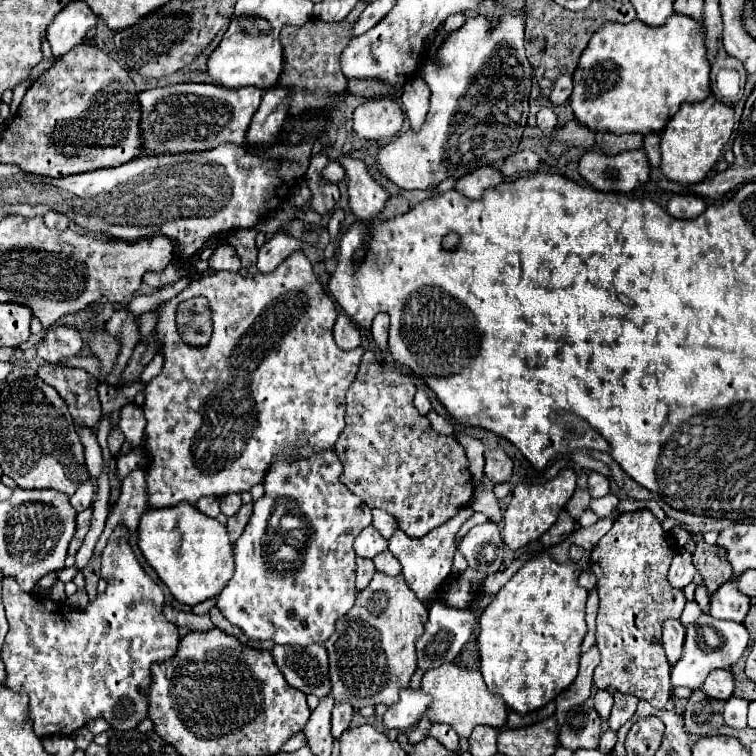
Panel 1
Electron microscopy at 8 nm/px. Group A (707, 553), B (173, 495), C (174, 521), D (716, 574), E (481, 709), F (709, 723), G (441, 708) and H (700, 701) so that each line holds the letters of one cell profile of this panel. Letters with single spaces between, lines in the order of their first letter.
A D
B
C
E G
F H

